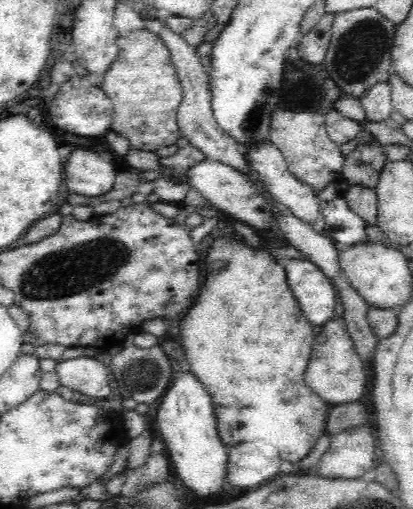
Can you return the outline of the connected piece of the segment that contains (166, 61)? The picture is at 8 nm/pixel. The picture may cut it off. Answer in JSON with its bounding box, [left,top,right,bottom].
[101,28,183,151]

